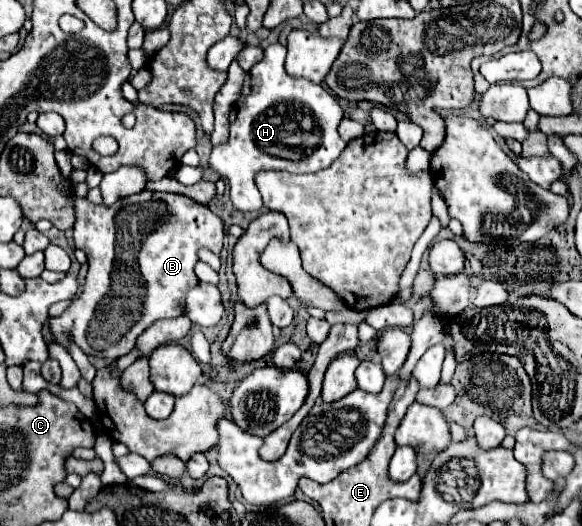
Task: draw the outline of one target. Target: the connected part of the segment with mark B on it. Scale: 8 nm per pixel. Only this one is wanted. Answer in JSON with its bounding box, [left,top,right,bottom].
[51,191,225,359]

